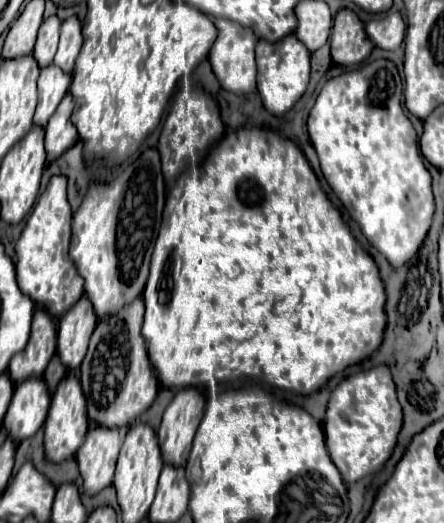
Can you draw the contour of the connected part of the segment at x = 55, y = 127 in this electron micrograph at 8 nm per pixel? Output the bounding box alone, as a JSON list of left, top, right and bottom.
[46,93,78,161]

